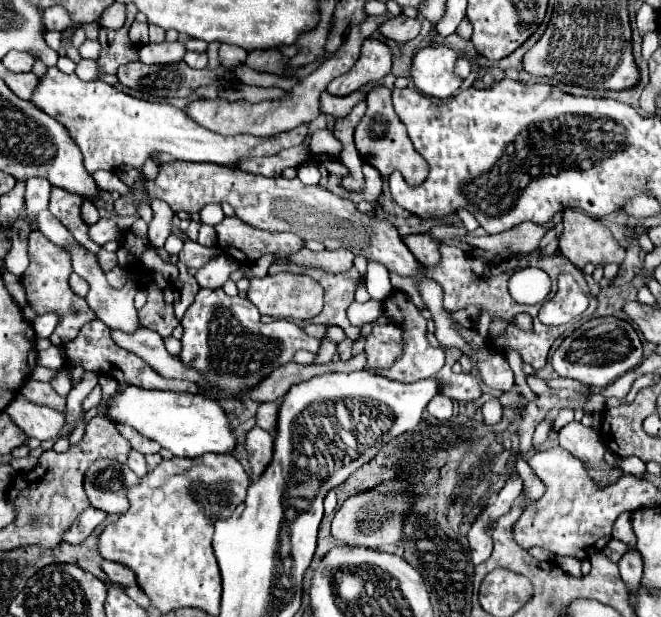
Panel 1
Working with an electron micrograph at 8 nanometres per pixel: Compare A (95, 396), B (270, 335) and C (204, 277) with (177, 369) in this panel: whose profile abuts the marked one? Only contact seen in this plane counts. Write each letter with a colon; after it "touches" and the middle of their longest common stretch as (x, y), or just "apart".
A: apart
B: touches (188, 367)
C: apart

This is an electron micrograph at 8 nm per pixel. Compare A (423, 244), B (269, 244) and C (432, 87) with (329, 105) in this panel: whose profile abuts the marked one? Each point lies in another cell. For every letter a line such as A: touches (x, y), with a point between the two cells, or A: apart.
A: apart
B: apart
C: apart

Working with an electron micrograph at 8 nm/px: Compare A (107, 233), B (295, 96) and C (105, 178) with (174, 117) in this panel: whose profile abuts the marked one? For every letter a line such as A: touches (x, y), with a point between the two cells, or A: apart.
A: apart
B: touches (241, 132)
C: touches (103, 169)

